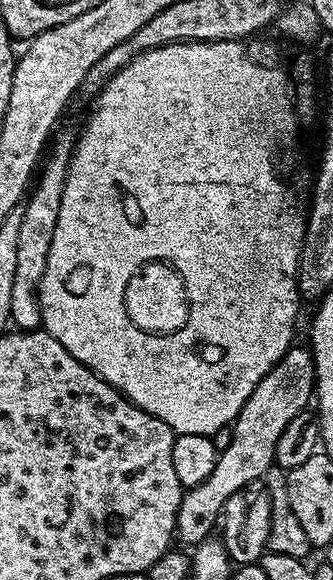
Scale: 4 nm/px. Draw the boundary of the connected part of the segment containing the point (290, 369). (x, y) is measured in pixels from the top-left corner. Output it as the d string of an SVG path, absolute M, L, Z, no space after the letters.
M292 344L287 354L267 372L265 379L257 383L245 407L241 407L233 422L232 442L220 452L213 475L209 475L205 483L184 492L179 513L175 516L175 533L180 546L194 547L212 536L214 529L211 528L214 525L216 528L228 499L237 491L254 486L263 472L275 464L277 439L281 439L281 431L289 427L289 419L293 419L293 415L304 412L310 401L312 404L316 389L315 359L310 348L306 344Z

